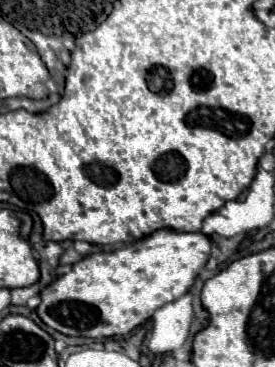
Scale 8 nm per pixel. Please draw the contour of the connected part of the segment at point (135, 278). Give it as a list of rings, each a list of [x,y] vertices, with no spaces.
[[[169,228],[155,230],[153,234],[149,234],[139,242],[117,248],[113,252],[89,254],[77,264],[73,264],[71,272],[59,276],[51,286],[47,286],[41,292],[43,302],[37,306],[37,314],[49,328],[67,336],[107,338],[107,336],[129,334],[133,328],[149,320],[157,308],[185,294],[193,286],[201,268],[207,264],[209,256],[211,256],[211,238],[201,232],[175,232]]]

